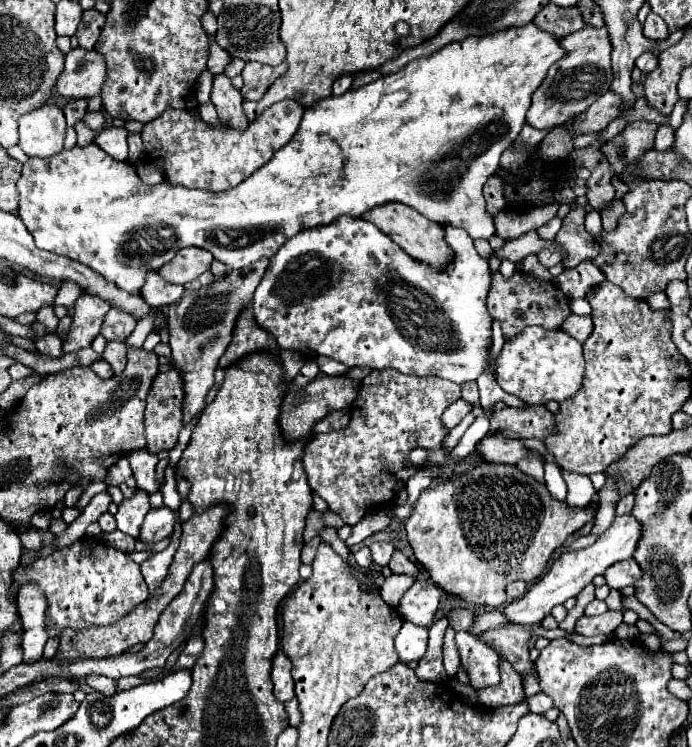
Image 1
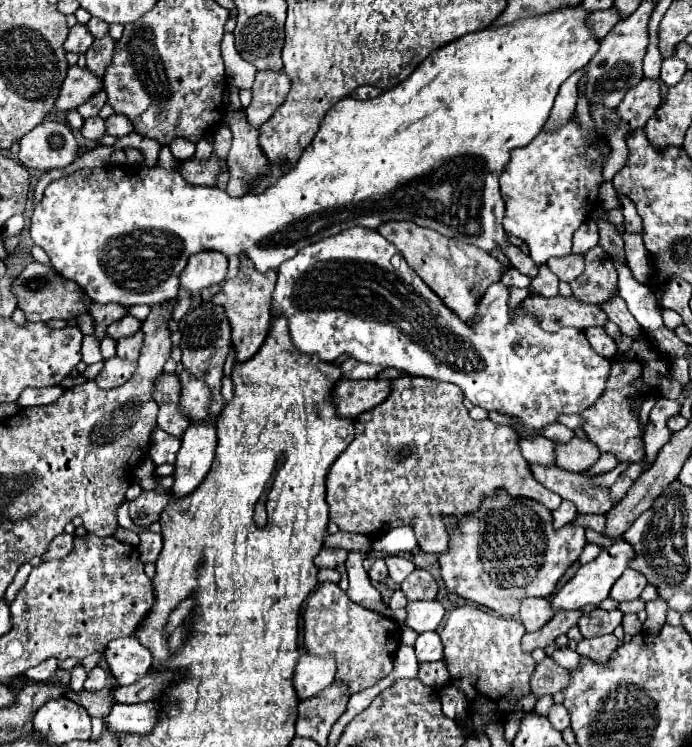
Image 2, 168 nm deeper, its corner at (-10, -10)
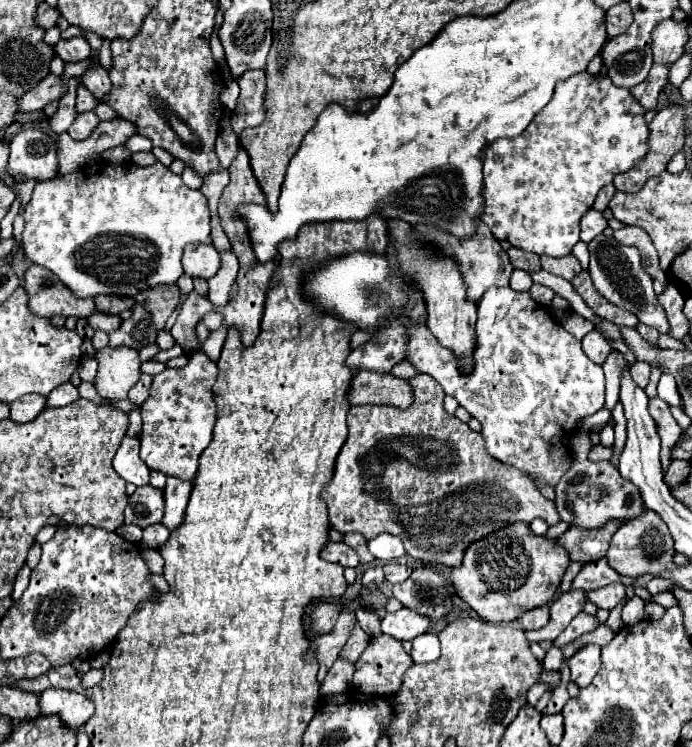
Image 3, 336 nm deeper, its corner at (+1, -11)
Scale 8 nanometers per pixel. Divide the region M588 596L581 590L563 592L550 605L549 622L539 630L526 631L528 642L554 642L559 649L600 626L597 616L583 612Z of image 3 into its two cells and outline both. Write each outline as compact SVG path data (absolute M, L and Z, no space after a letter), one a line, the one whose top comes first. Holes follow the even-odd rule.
M581 590L563 592L550 605L549 622L539 630L526 631L528 642L554 642L569 626L571 619L582 612L588 596Z
M583 611L579 612L571 619L569 626L561 632L561 635L555 639L554 643L559 649L562 649L564 644L568 644L568 642L576 640L576 638L588 632L593 632L598 626L600 626L600 623L597 616Z

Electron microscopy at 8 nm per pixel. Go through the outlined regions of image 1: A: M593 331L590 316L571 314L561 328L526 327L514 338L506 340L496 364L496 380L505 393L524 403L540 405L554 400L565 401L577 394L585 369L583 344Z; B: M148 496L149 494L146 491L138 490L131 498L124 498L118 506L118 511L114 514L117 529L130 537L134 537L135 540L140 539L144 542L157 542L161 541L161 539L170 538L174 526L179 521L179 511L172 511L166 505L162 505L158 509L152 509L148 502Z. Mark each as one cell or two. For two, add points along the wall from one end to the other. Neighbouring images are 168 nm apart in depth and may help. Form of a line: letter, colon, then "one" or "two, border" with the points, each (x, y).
A: two, border (561, 329), (572, 336), (582, 344)
B: two, border (151, 508), (141, 522), (137, 538)

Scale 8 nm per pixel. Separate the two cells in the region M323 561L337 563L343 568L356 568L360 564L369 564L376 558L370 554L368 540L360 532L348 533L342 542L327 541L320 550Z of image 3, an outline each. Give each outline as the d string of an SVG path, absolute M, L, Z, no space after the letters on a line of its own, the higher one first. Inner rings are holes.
M360 532L345 534L342 543L345 543L345 545L357 553L360 564L369 564L376 559L369 552L368 540Z
M327 541L320 550L320 558L323 561L337 563L343 568L351 567L355 569L357 566L360 567L357 553L342 542Z

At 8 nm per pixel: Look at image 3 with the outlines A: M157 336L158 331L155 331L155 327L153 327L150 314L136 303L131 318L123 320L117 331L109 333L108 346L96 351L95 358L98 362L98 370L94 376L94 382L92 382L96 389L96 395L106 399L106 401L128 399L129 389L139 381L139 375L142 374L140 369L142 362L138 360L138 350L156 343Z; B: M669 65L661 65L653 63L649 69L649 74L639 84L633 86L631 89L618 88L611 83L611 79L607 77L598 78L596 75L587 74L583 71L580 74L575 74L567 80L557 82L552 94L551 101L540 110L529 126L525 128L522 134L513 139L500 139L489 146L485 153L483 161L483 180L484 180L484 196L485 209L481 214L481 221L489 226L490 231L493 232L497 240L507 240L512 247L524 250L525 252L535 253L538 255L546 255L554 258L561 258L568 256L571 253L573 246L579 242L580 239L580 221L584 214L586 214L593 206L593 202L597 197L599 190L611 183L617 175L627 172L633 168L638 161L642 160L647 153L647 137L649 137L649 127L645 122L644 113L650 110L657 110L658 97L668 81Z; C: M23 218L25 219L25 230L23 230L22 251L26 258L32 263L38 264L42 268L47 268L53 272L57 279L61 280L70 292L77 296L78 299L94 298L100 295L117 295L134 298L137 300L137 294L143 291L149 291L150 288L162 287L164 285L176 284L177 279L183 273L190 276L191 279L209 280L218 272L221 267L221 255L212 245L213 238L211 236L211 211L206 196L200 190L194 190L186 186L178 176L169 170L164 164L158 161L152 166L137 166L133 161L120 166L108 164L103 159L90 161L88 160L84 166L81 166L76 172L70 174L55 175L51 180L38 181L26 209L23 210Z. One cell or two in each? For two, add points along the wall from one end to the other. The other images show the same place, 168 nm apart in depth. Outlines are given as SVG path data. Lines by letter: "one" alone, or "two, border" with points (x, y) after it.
A: two, border (108, 345), (110, 344), (113, 347), (125, 345), (137, 350)
B: two, border (629, 89), (629, 94), (644, 112)
C: two, border (211, 244), (192, 242), (183, 249), (180, 261), (181, 269), (184, 272)

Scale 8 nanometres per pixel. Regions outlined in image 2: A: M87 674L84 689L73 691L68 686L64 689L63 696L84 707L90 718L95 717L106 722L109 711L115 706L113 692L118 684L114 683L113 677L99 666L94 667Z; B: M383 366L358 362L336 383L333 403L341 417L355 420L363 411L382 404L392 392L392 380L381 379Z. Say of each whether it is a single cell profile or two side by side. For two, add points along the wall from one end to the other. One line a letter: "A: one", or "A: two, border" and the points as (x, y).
A: two, border (113, 683), (95, 691), (84, 689)
B: two, border (344, 377), (353, 379), (378, 378)

